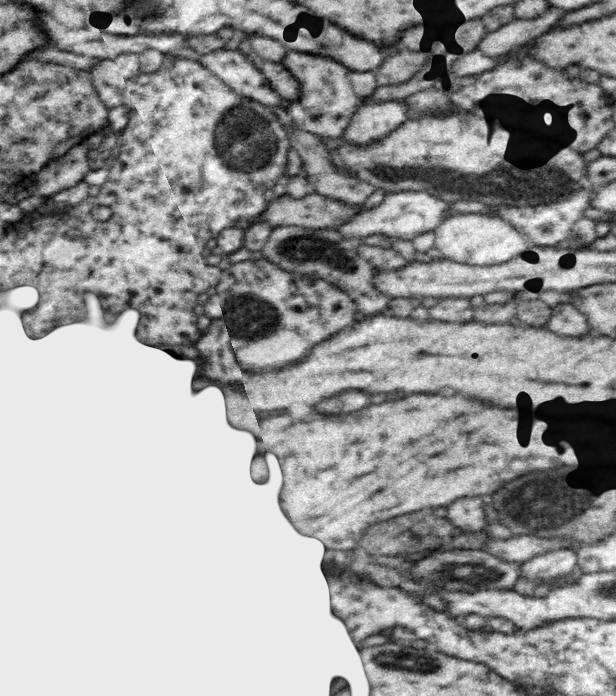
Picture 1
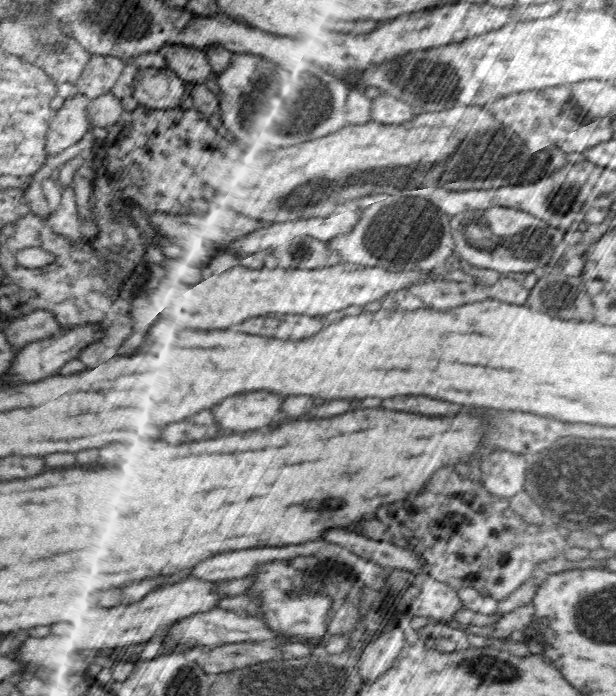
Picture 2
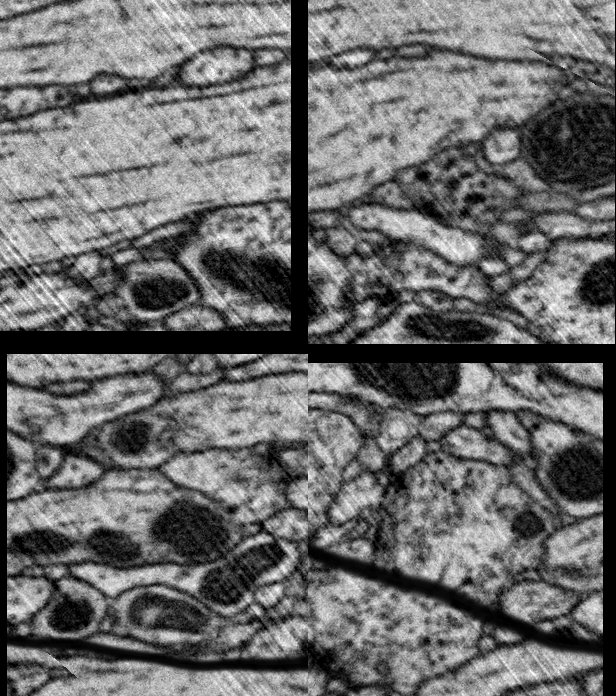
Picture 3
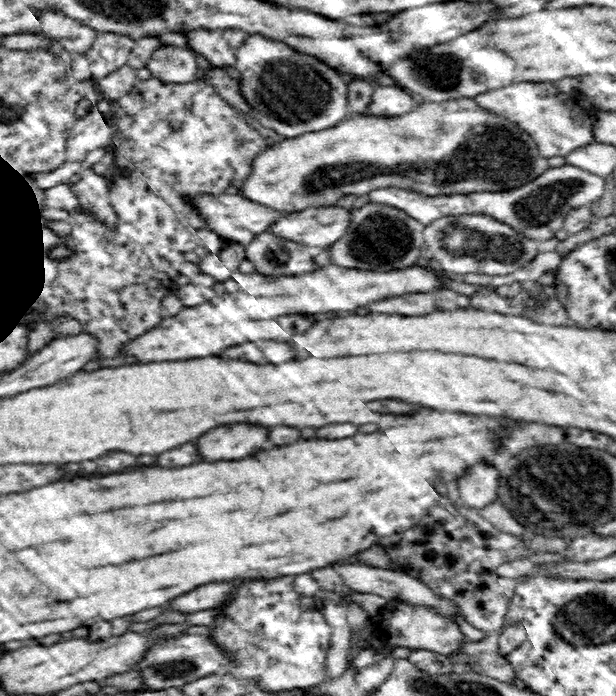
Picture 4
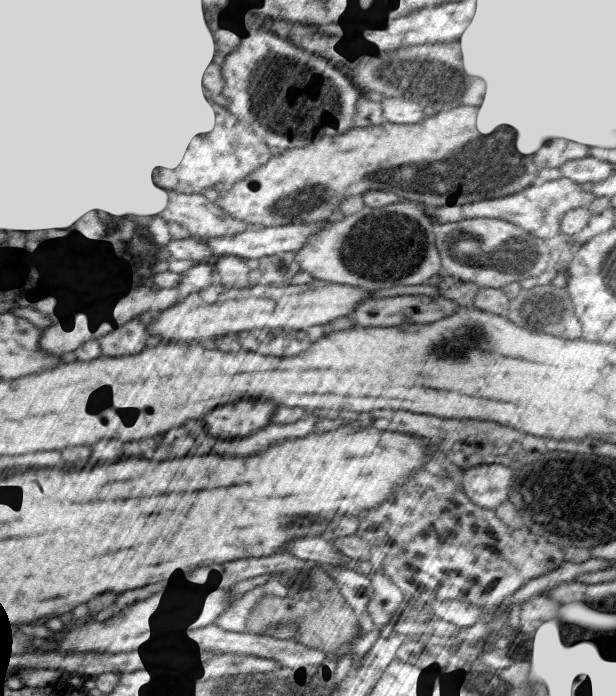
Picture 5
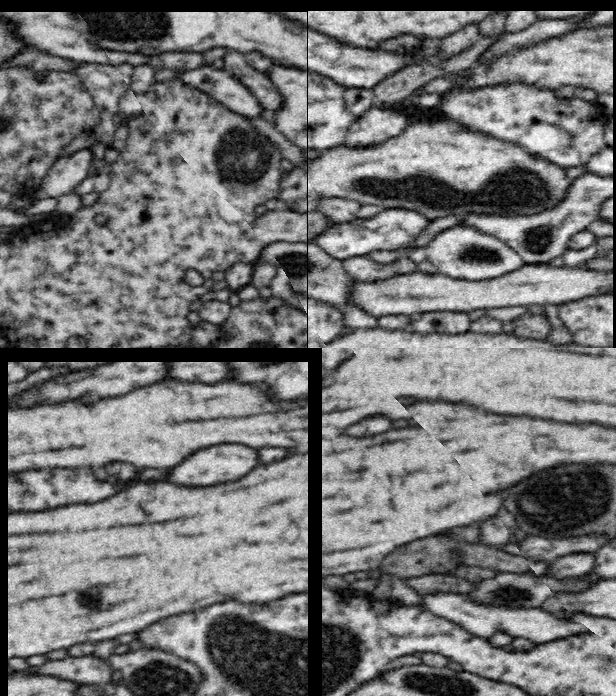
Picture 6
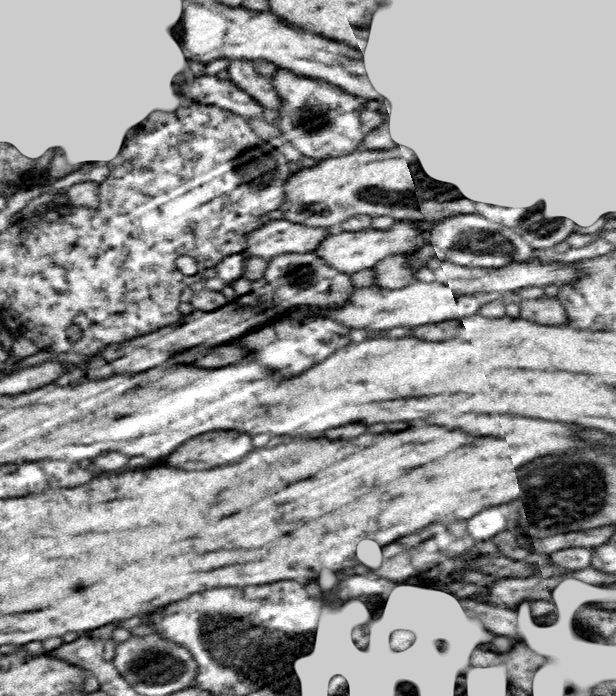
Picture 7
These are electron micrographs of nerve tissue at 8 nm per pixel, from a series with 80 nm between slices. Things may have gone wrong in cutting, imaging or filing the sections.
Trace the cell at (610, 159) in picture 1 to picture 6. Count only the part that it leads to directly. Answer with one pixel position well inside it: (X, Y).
(537, 239)

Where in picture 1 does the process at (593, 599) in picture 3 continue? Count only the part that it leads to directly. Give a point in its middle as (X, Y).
(405, 215)

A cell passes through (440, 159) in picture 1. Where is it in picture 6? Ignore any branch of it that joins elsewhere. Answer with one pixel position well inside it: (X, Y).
(438, 167)

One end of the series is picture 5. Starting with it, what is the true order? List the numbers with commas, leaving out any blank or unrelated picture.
5, 2, 4, 3, 7, 6, 1

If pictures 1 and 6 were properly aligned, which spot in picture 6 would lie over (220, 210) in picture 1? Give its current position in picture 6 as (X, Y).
(233, 245)

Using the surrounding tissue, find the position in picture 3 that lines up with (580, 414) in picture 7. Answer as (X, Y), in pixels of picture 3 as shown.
(572, 45)

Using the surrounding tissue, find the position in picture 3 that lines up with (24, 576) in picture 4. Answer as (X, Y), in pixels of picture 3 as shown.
(15, 202)

